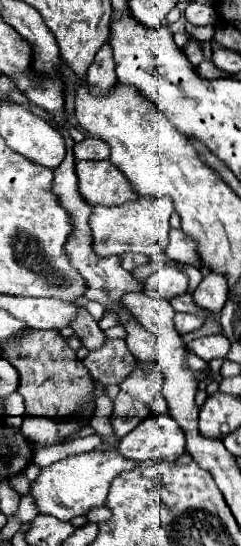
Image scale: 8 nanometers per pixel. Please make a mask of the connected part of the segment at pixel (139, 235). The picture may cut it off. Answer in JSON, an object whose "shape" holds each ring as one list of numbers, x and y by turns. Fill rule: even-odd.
{"shape":[[137,198,117,208,93,206,89,226,93,230,93,250,99,258,121,256,127,252,141,252,147,256,159,254,169,244,169,218,173,214,171,198],[155,244,155,250,153,250]]}

